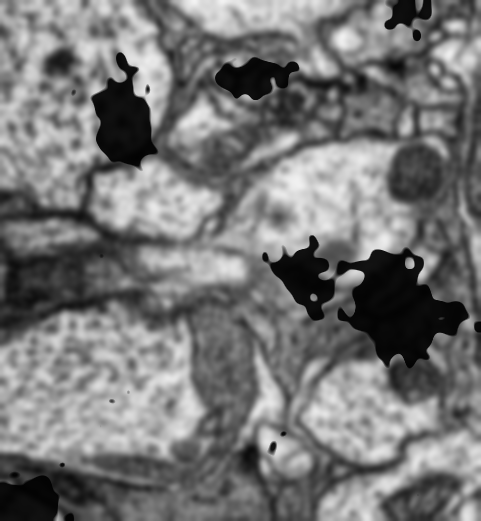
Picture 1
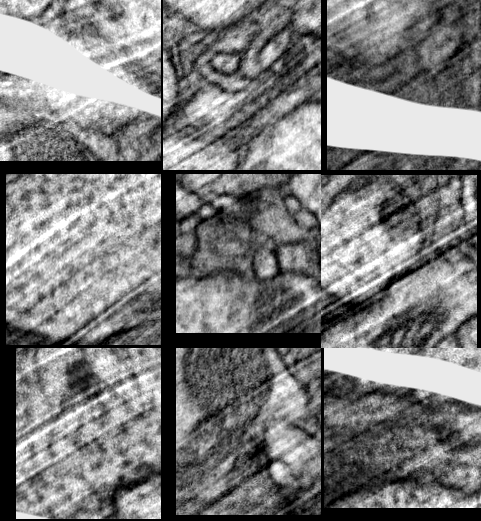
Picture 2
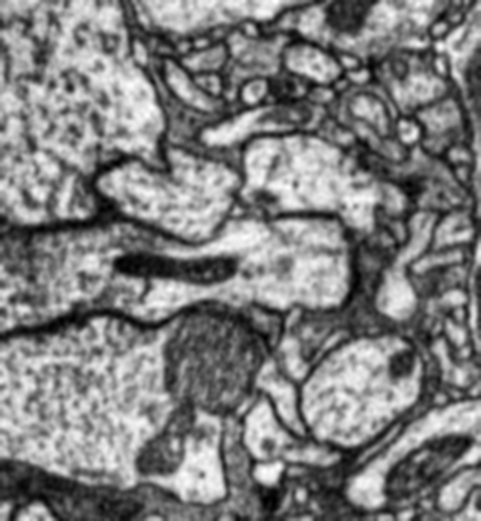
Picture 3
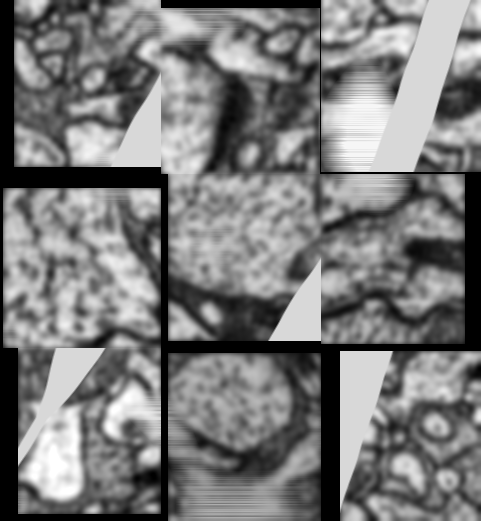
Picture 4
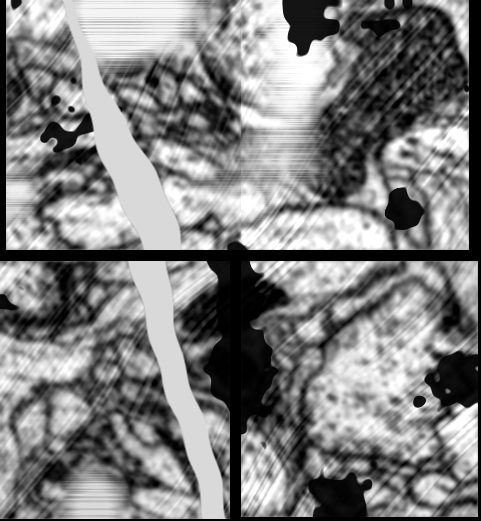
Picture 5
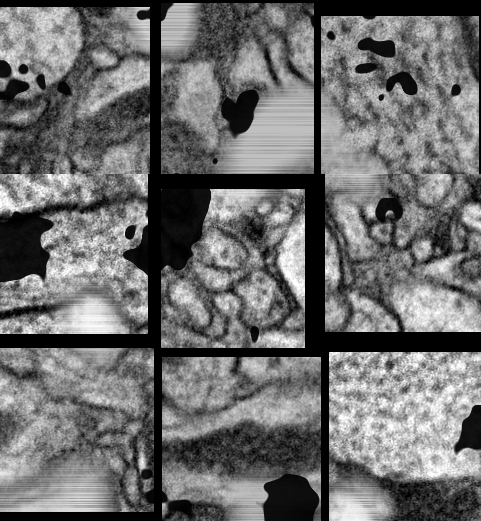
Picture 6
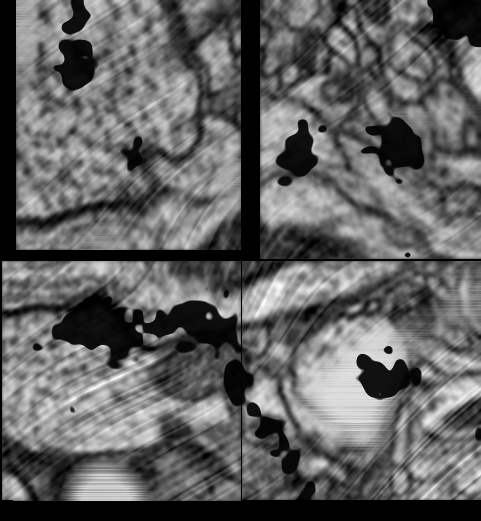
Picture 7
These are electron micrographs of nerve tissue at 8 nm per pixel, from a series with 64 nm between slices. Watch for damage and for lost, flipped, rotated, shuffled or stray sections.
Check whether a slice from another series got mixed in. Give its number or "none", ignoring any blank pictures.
5

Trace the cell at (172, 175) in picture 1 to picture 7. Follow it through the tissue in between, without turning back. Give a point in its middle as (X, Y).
(211, 167)

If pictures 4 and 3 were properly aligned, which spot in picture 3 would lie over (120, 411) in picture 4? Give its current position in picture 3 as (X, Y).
(250, 424)

